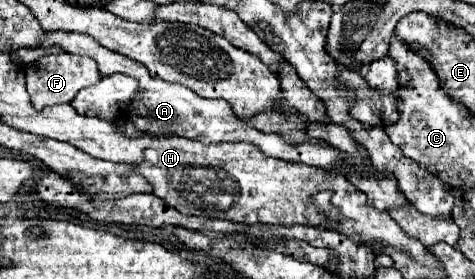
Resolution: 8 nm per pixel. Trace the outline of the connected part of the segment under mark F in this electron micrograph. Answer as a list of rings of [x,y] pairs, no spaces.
[[[67,52],[59,56],[39,58],[37,62],[25,68],[25,74],[27,74],[27,90],[31,94],[31,104],[35,106],[35,110],[43,110],[45,106],[53,106],[53,104],[69,104],[79,90],[101,82],[101,74],[97,72],[93,58],[73,56]]]

